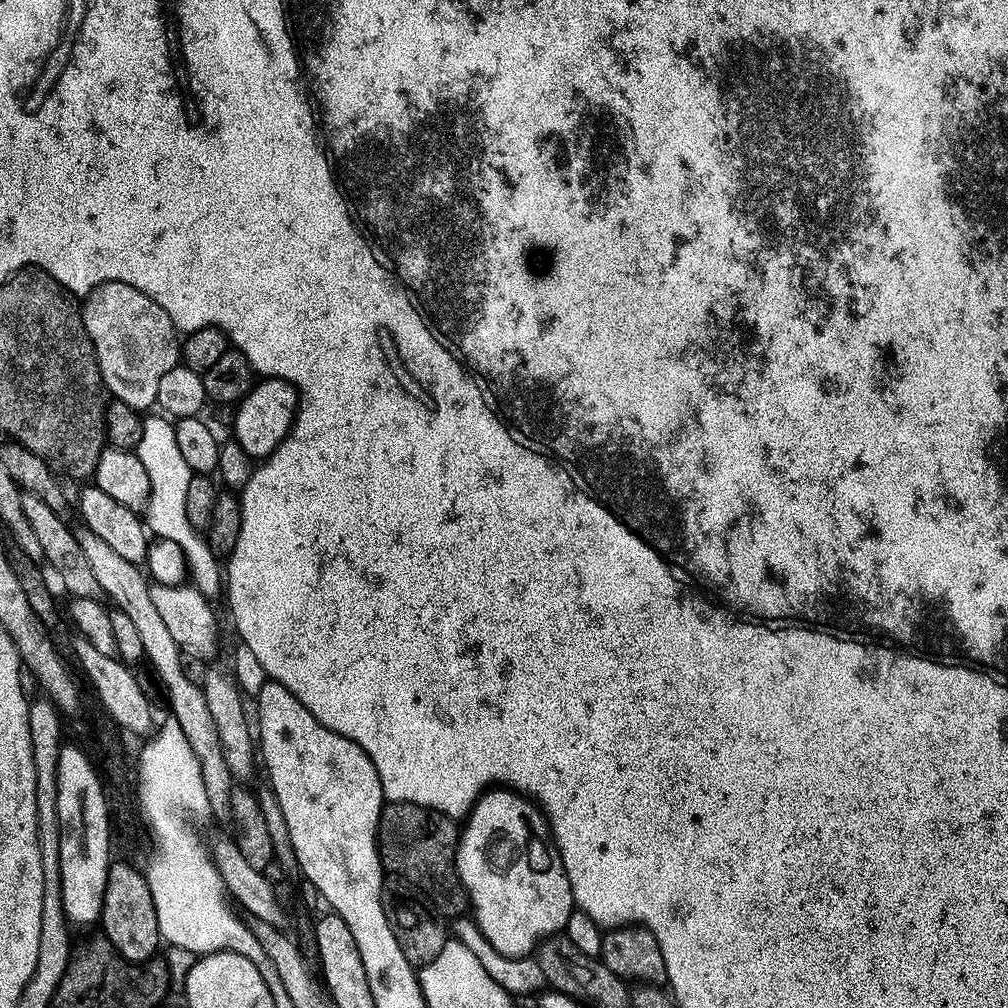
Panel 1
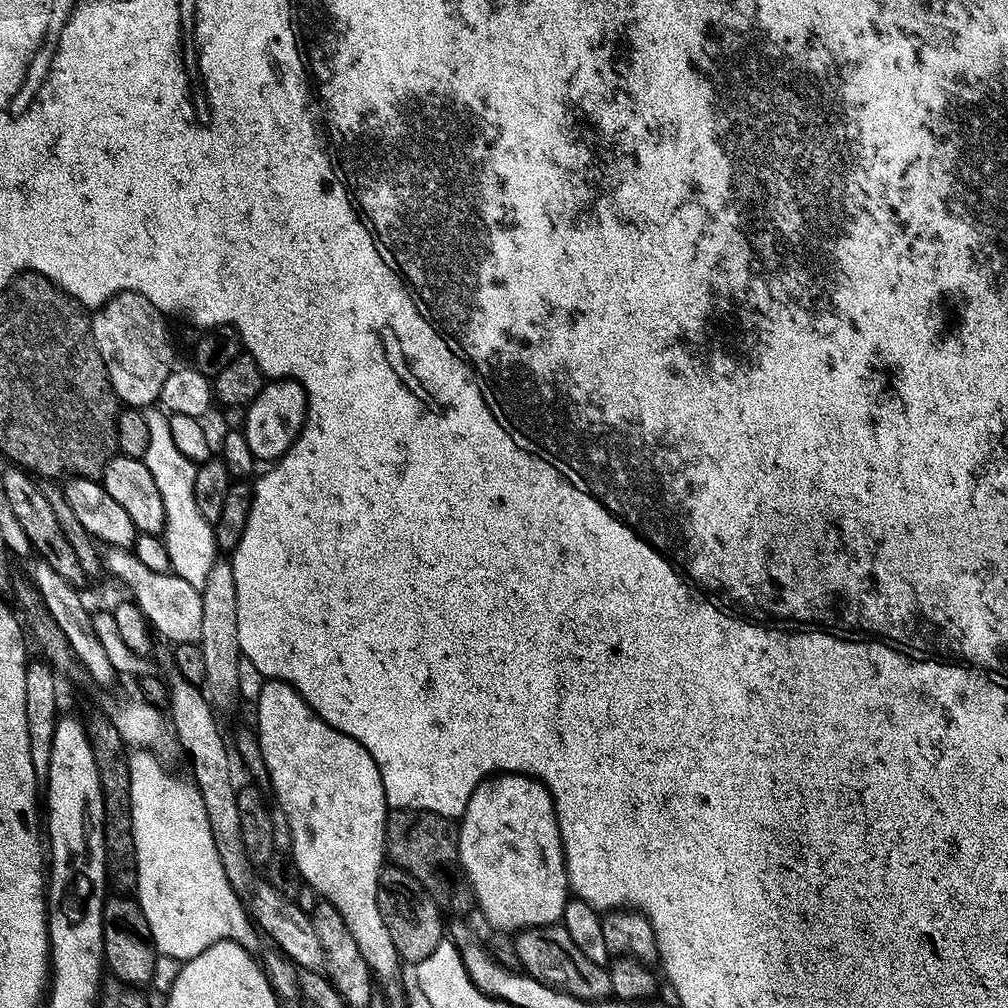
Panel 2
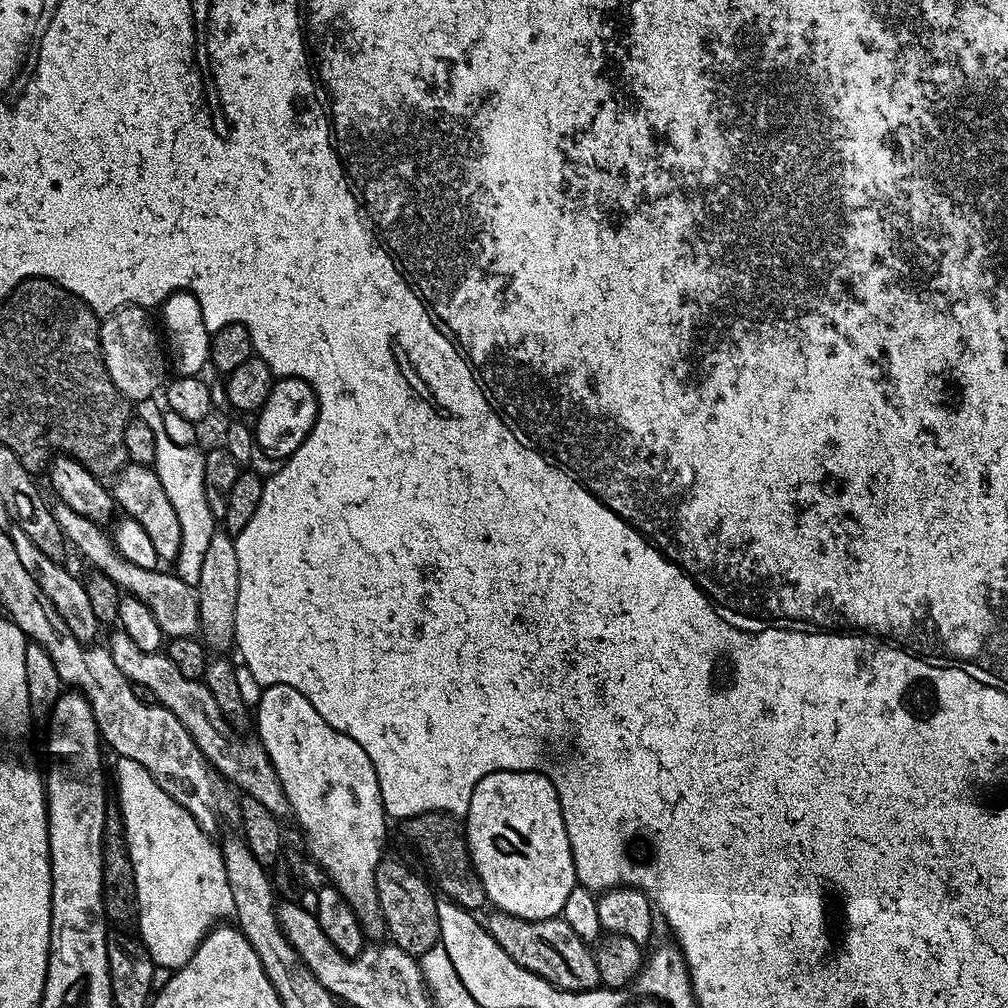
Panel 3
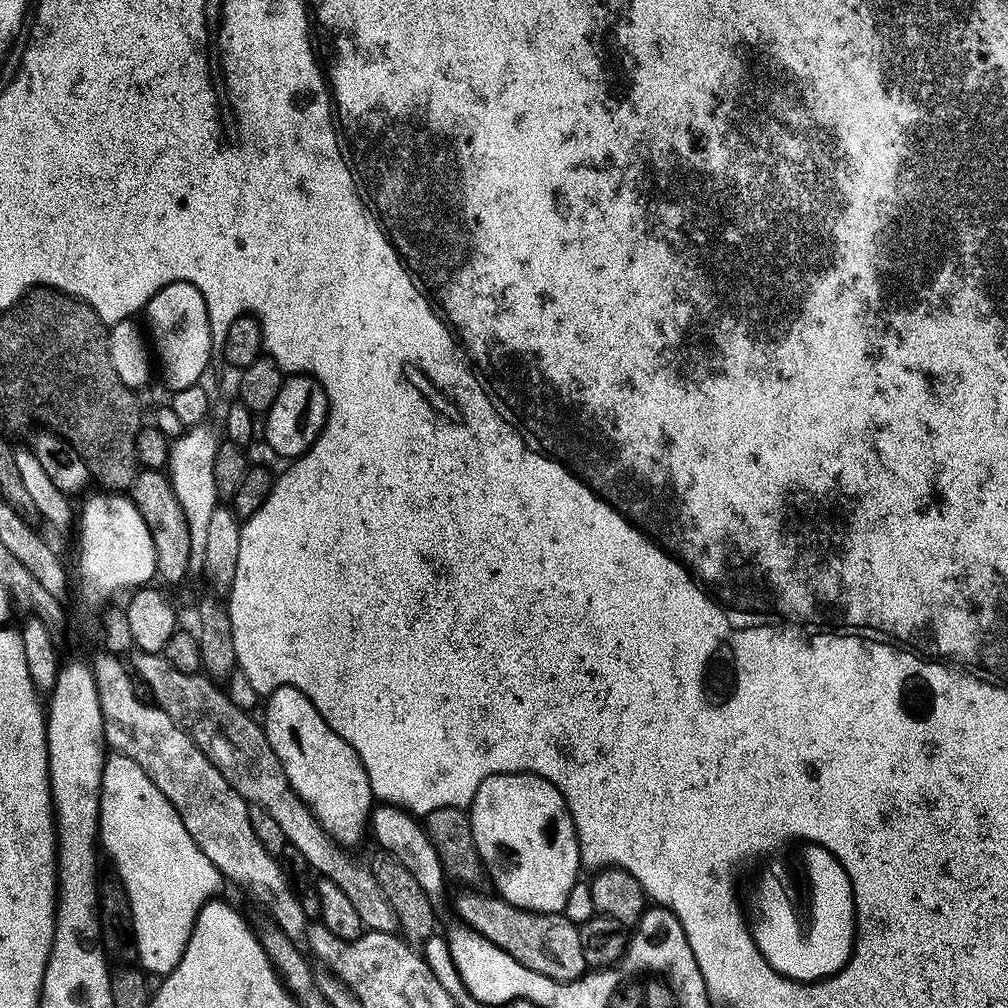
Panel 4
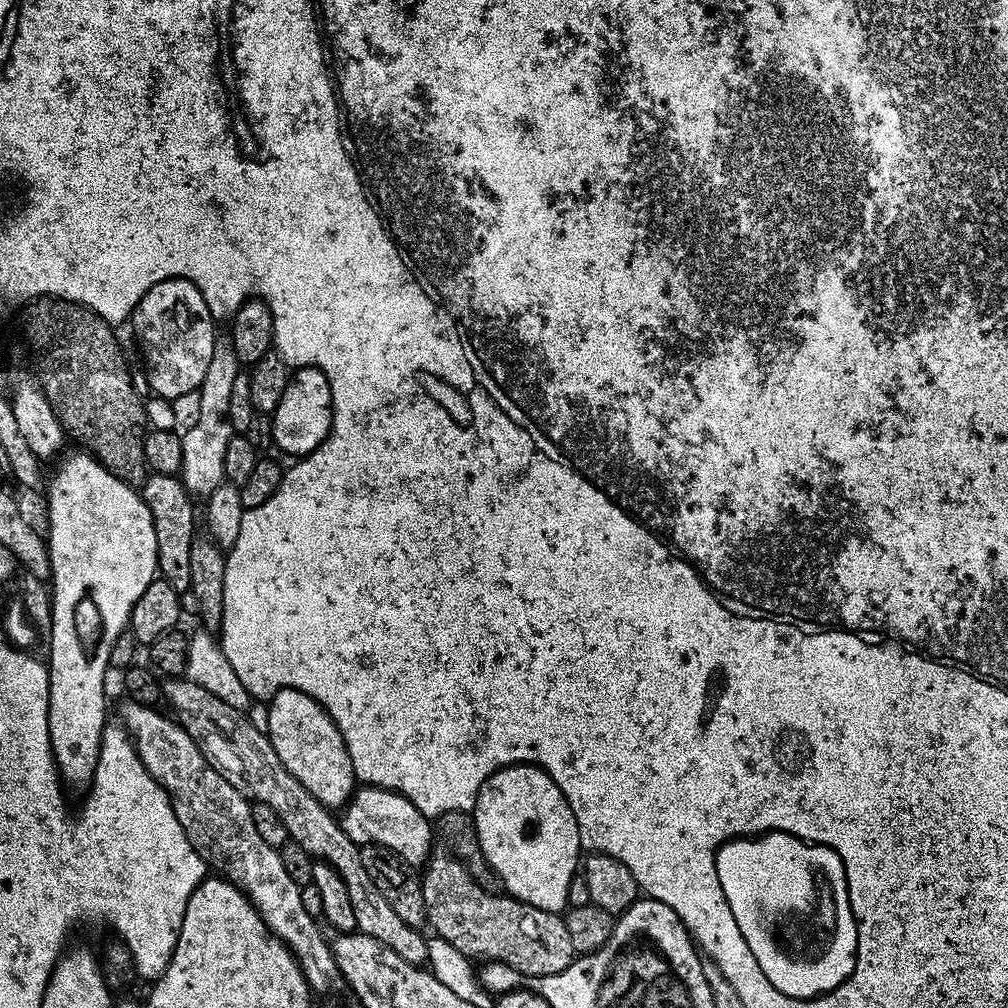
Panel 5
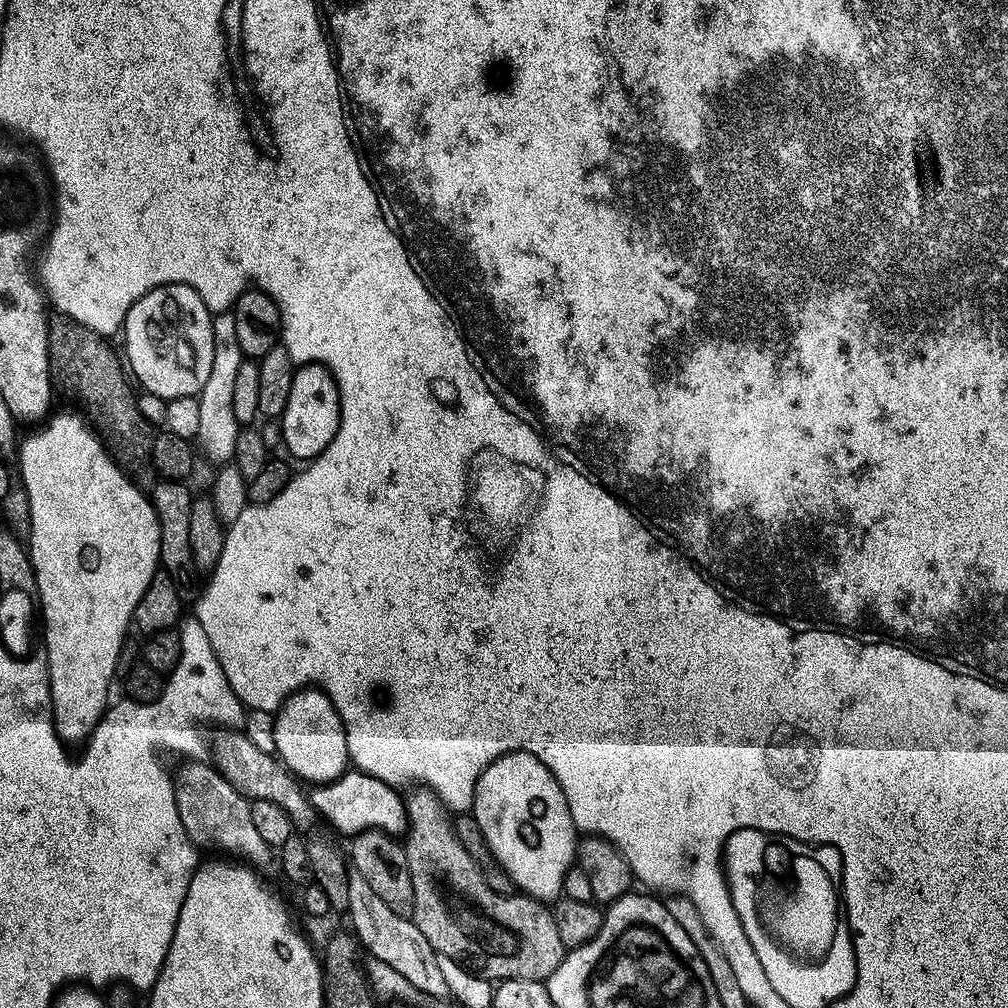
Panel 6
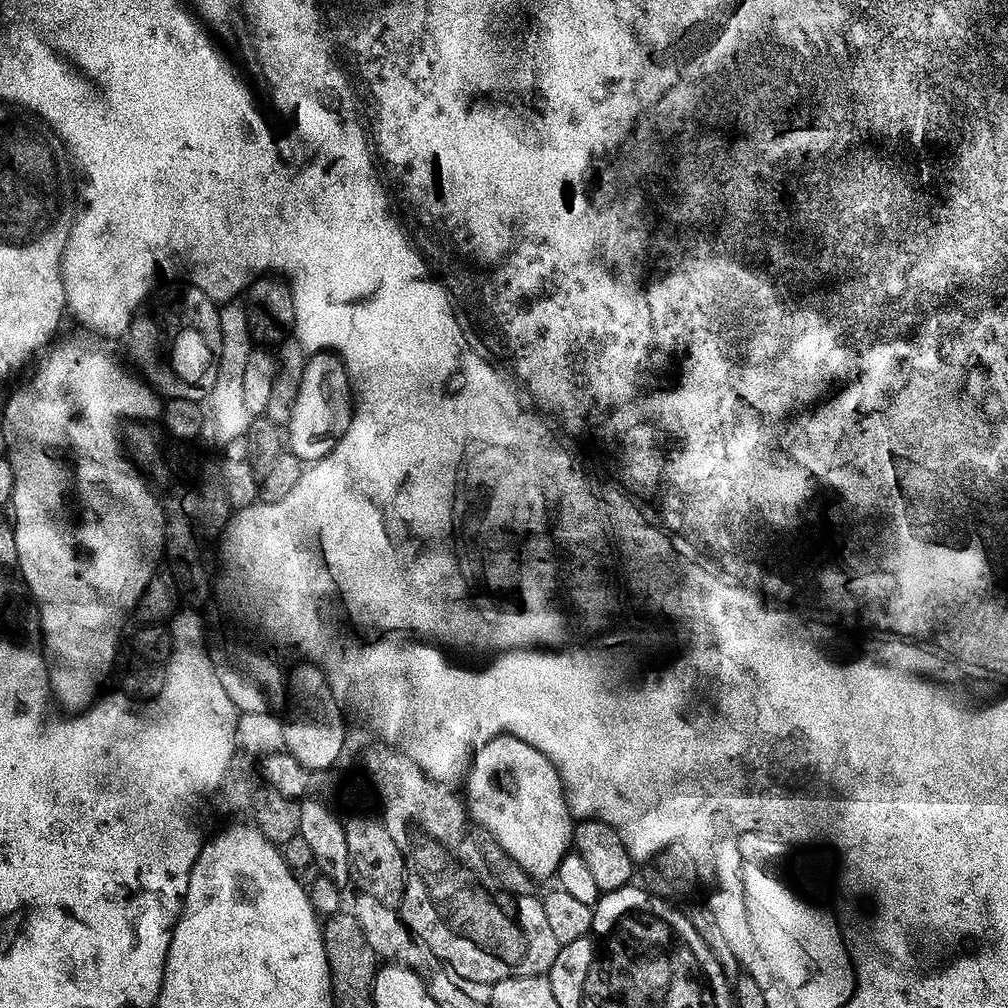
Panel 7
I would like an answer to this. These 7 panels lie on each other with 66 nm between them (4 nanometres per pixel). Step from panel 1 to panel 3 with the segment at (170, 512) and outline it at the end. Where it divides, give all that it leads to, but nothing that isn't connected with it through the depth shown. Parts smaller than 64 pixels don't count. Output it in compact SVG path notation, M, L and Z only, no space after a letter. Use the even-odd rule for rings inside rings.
M148 402L139 409L139 419L145 420L150 426L150 430L154 430L156 435L156 445L158 446L158 454L156 455L155 469L158 478L162 482L162 490L166 490L166 498L170 498L170 506L174 506L174 514L178 514L178 522L182 530L182 542L180 546L180 559L174 565L176 575L182 578L182 582L196 585L198 582L198 574L202 574L202 562L205 559L206 550L210 547L210 538L218 531L217 517L212 515L210 506L206 502L206 486L204 485L204 452L197 449L196 446L184 447L166 436L163 430L163 411L161 405Z

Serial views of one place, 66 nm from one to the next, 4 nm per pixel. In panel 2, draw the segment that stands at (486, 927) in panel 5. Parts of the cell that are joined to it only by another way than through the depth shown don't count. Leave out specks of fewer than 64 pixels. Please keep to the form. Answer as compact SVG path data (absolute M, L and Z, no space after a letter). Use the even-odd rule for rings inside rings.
M557 922L543 924L537 928L525 928L517 931L515 936L516 956L520 959L521 964L519 967L535 980L540 980L549 988L556 988L560 992L575 996L577 1000L607 1000L612 996L612 983L608 968L598 962L590 962L590 958L586 958L586 954L582 954L582 950L578 950L578 946L574 946L574 941L570 939L570 934L566 934L563 923Z

